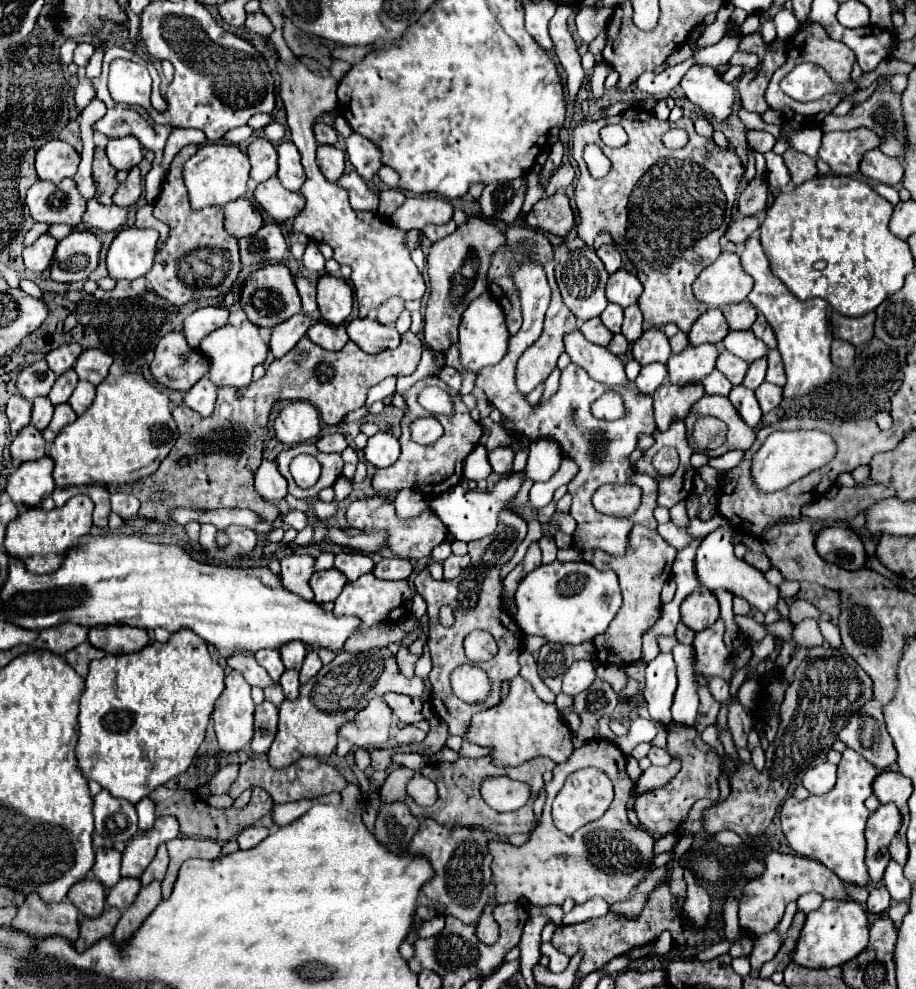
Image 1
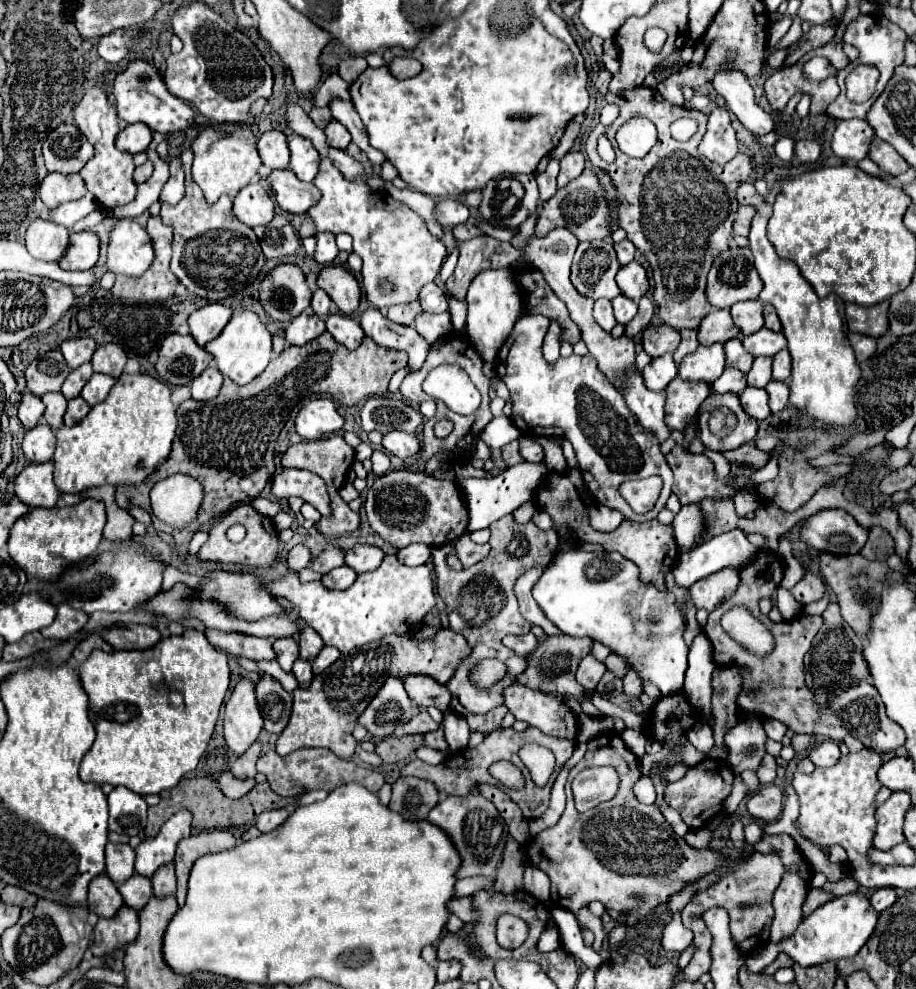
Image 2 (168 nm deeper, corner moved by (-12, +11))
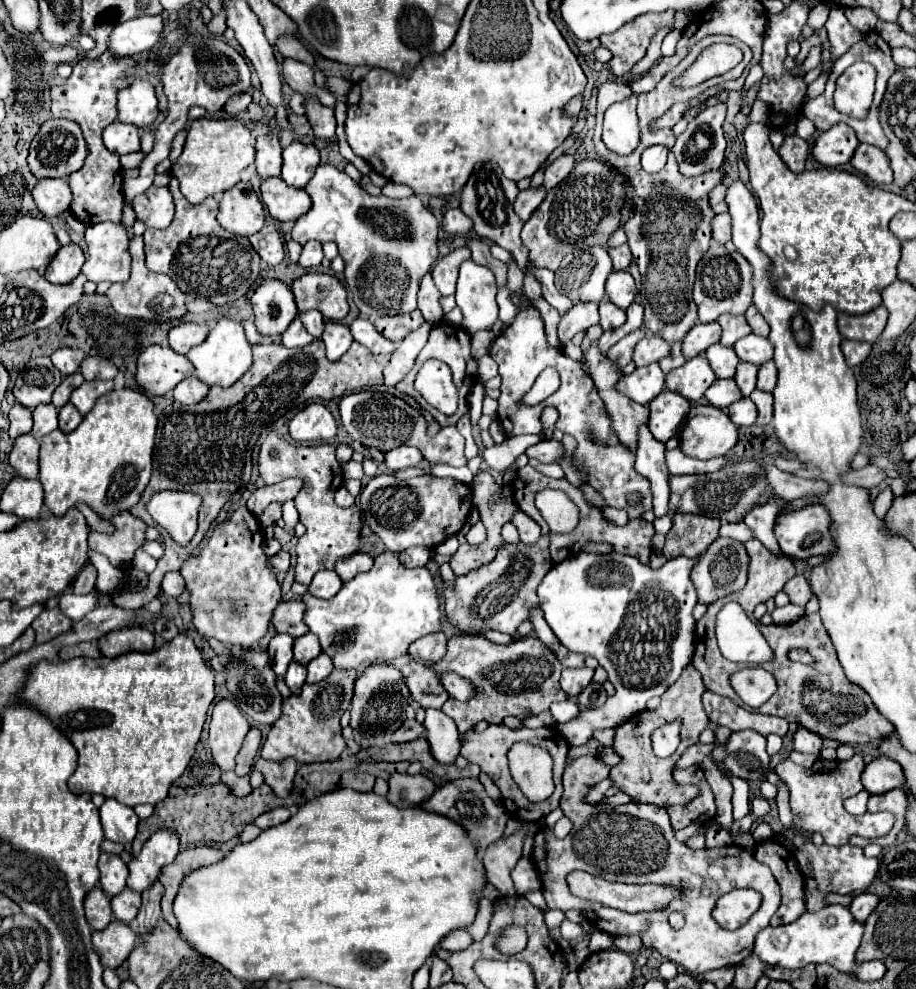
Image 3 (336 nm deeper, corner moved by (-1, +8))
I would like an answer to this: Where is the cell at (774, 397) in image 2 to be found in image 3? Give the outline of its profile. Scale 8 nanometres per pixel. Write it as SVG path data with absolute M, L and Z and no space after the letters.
M754 389L750 399L758 407L758 421L756 421L756 425L768 425L772 421L772 403L774 403L772 393L764 393L760 389Z

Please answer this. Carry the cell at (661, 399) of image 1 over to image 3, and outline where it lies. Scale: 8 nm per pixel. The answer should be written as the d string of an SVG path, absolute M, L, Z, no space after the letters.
M664 389L652 403L650 403L650 421L648 429L654 439L666 443L670 437L676 437L686 415L690 411L690 403L668 389Z

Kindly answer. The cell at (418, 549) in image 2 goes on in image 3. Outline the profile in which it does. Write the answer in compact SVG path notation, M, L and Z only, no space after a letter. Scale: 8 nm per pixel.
M410 547L408 551L402 551L398 557L404 567L424 567L432 559L432 551L426 547Z

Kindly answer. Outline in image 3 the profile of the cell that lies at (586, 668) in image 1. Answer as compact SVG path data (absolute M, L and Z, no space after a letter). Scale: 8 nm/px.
M564 669L560 677L560 685L568 697L576 697L590 681L594 671L592 669Z

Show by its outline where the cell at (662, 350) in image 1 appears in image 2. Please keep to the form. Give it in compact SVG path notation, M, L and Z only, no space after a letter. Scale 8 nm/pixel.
M659 324L659 326L649 326L643 332L643 350L651 356L651 358L659 358L665 352L673 352L679 344L681 336L675 328L667 326L667 324Z

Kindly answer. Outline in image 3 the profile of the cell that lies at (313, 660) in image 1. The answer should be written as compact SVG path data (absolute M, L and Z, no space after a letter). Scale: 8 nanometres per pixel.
M320 653L316 659L312 659L306 665L306 669L308 669L306 683L320 683L320 679L326 679L332 673L334 665L332 665L332 659L328 659L328 655Z

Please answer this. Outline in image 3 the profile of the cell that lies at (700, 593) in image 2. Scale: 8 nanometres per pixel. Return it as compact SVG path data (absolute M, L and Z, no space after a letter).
M718 537L696 561L692 569L692 583L698 591L698 601L704 605L710 605L730 593L736 593L744 589L746 585L746 575L748 575L748 553L744 549L744 543L728 537Z

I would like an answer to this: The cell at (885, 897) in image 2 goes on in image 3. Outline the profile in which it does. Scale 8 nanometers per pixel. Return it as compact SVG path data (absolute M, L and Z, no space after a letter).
M870 891L868 893L862 893L862 895L856 895L854 901L850 903L850 911L852 911L854 919L860 921L860 923L864 923L868 919L868 915L876 909L878 901L880 901L878 895L874 895Z

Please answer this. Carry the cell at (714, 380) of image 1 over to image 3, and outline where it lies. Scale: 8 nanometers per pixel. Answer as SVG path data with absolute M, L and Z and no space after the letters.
M716 379L708 391L706 391L706 399L718 407L718 409L728 409L732 403L740 401L742 395L740 395L740 389L736 387L736 381L734 379Z

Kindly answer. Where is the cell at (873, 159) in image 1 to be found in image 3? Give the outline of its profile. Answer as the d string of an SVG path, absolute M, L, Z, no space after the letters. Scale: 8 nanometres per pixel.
M860 143L850 159L850 165L868 175L872 181L876 181L878 185L882 183L892 183L892 169L888 165L888 157L882 149L874 147L874 145L868 145L868 143Z

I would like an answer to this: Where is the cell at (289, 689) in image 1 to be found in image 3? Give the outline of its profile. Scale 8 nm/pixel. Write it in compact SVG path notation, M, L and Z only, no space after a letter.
M292 661L290 667L288 667L288 673L286 673L286 685L290 687L292 693L300 693L304 681L306 681L306 667L300 665L298 661Z

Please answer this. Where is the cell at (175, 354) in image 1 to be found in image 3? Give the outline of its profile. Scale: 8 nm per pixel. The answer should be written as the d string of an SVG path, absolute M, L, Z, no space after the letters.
M152 345L144 349L136 361L136 385L150 395L166 395L182 379L194 375L192 363L170 347Z

